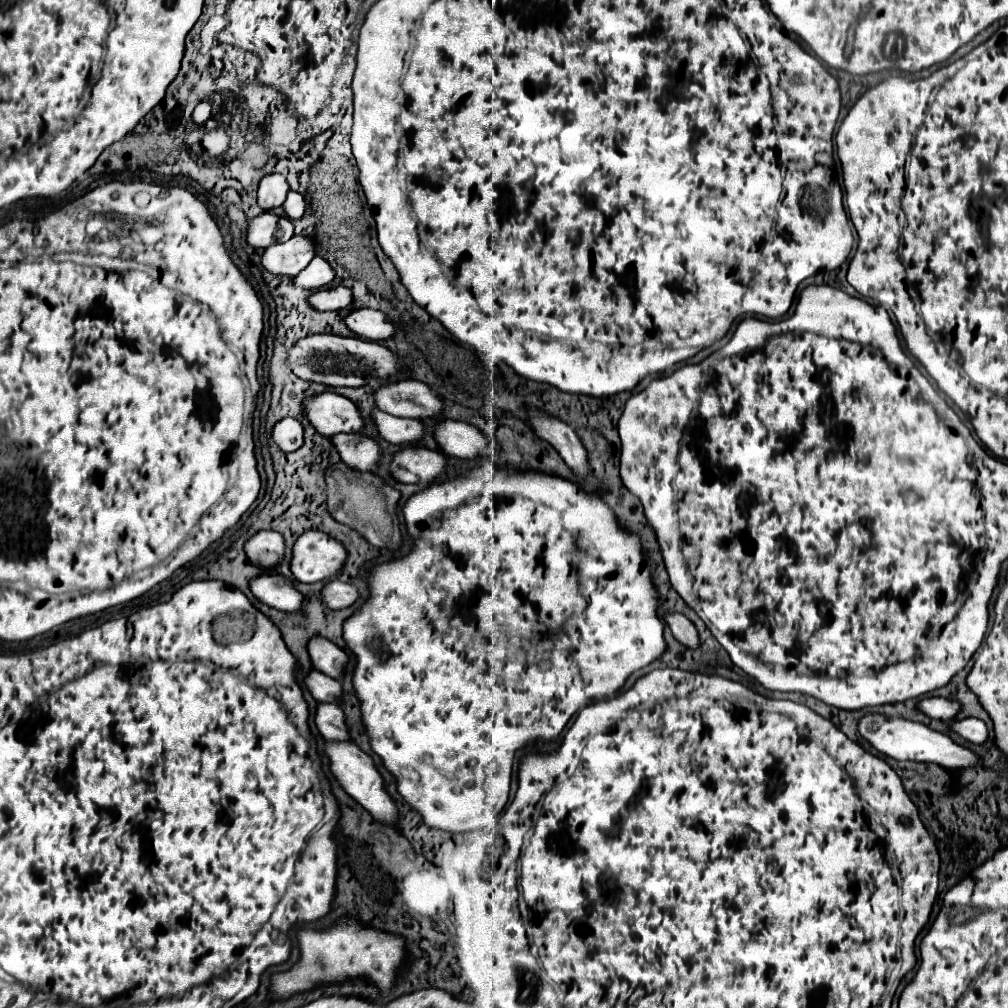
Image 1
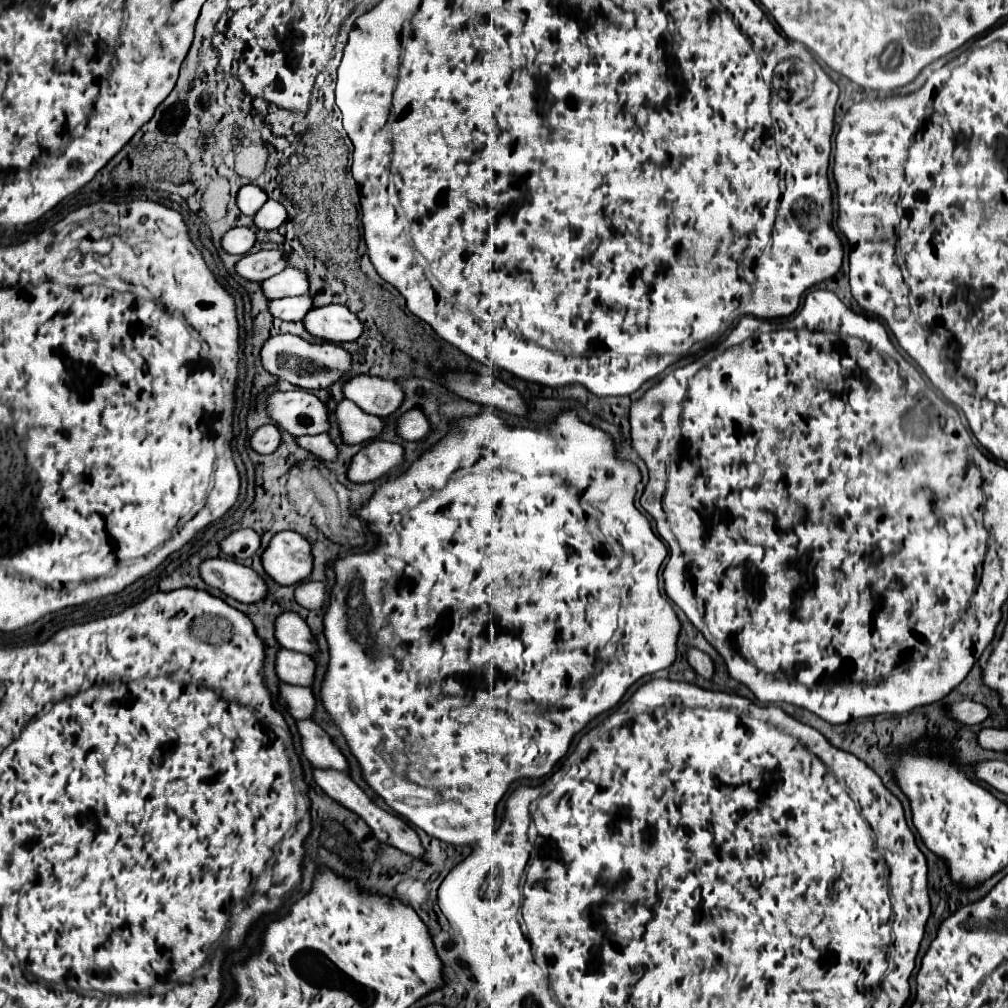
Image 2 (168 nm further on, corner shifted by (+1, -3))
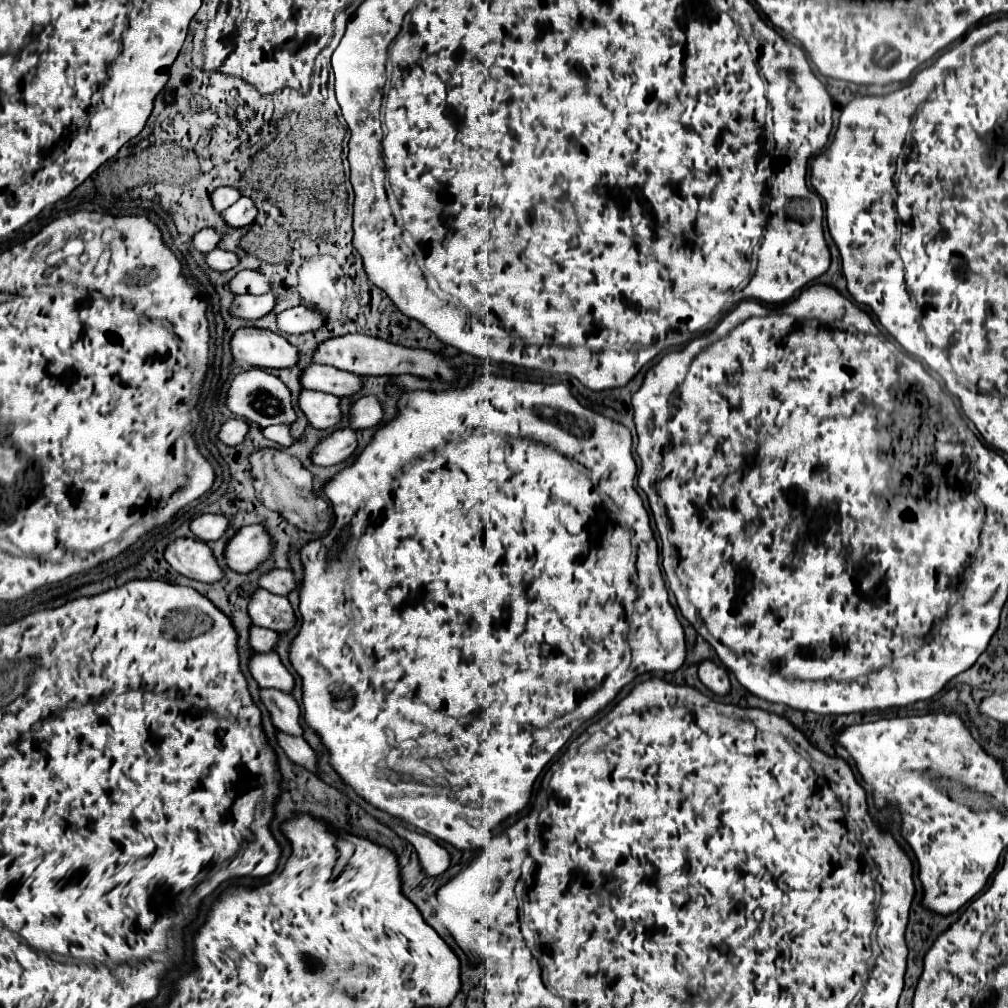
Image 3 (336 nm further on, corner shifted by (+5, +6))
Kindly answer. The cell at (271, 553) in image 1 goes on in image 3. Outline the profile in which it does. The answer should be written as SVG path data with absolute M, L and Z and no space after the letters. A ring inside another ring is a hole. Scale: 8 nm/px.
M201 514L191 522L191 532L203 542L219 540L227 534L227 530L229 530L229 518L221 514Z

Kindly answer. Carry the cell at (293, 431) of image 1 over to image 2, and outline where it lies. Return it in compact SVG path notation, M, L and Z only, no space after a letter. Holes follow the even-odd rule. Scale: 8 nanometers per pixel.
M269 423L269 425L259 427L251 435L249 445L257 453L273 453L277 449L277 445L279 445L279 439L281 439L281 431L273 423Z

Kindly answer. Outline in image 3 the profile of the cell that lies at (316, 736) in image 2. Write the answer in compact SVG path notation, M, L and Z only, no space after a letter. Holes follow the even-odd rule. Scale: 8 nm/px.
M261 690L261 700L267 706L273 724L291 736L303 736L303 728L299 724L299 704L291 694L279 690Z

